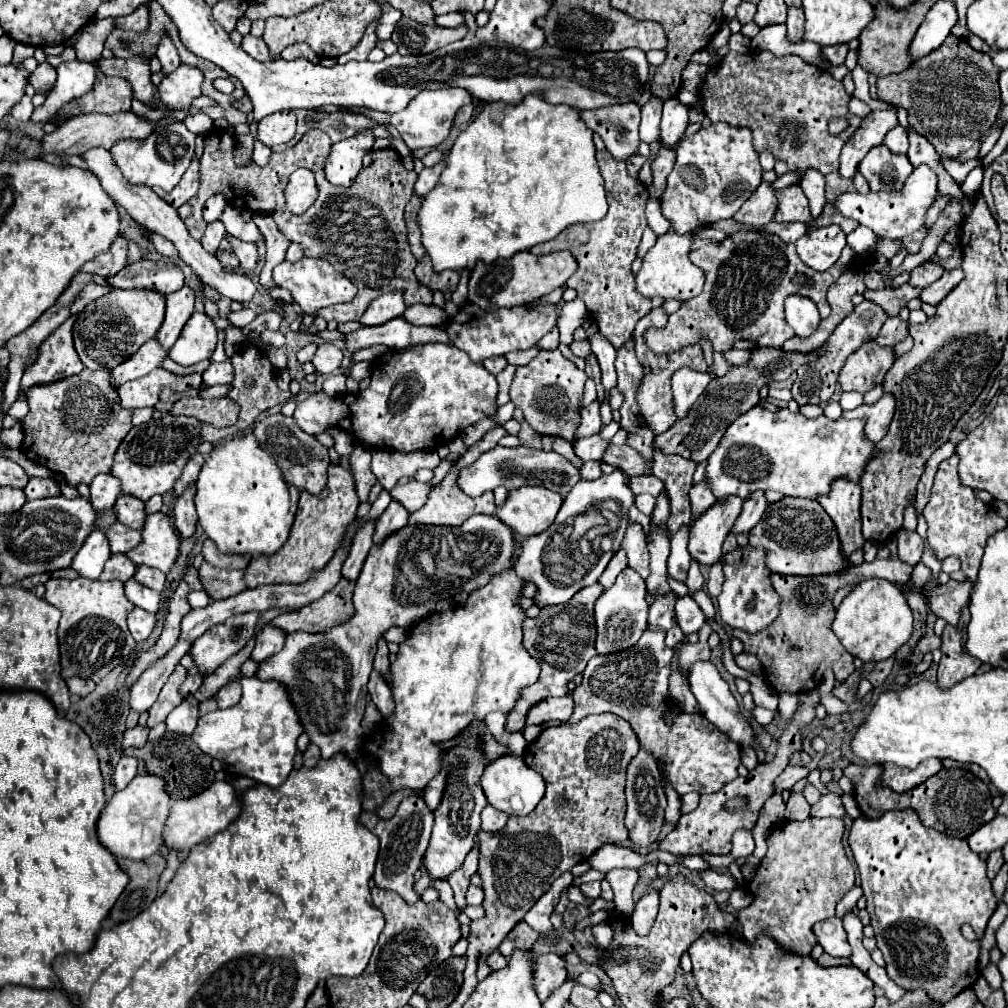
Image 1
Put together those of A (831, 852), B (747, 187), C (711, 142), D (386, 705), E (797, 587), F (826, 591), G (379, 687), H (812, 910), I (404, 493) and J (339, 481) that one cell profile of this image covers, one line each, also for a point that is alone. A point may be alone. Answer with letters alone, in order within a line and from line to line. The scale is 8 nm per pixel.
A H
B C
D G
E F
I
J

